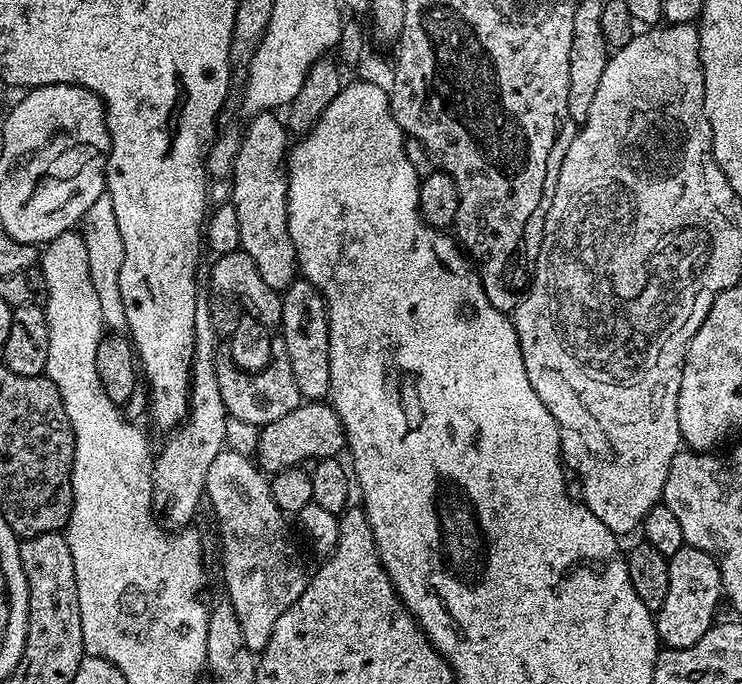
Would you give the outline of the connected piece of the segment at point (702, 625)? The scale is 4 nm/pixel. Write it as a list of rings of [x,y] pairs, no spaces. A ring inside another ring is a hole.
[[[685,546],[678,554],[668,557],[670,570],[670,591],[666,602],[659,612],[655,613],[656,634],[661,645],[669,648],[694,646],[706,630],[710,630],[717,619],[716,607],[722,604],[722,585],[720,583],[720,566],[715,556],[703,552],[701,548]]]

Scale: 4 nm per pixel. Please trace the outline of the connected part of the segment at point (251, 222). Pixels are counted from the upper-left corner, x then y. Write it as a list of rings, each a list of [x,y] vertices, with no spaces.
[[[275,111],[251,117],[243,129],[240,149],[233,162],[230,203],[238,214],[240,248],[254,260],[262,281],[283,293],[298,279],[296,251],[288,229],[288,161],[290,133]]]

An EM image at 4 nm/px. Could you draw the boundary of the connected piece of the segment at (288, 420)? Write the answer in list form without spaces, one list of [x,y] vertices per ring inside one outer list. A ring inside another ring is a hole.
[[[301,402],[290,413],[260,428],[254,460],[265,473],[275,474],[303,465],[306,460],[336,458],[345,451],[344,427],[328,402]]]

